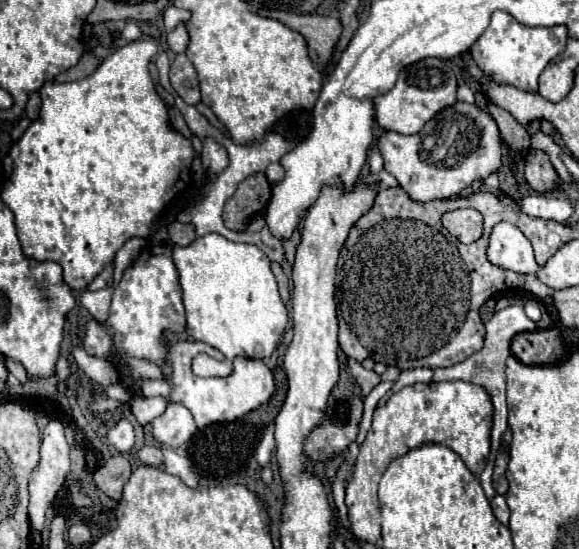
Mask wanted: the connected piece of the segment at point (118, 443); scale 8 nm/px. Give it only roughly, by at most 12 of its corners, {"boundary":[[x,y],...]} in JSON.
{"boundary":[[128,411],[108,429],[108,441],[128,453],[134,445],[134,427]]}

